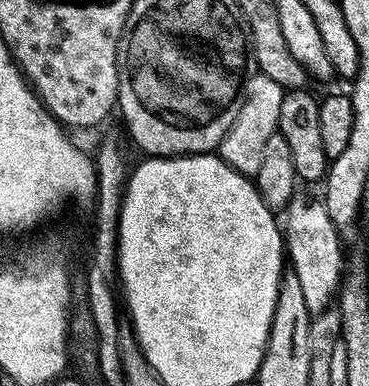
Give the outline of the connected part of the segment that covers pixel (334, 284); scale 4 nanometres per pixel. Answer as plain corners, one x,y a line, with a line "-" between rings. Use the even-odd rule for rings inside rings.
305,192
293,198
285,220
286,251
292,271
299,277
307,308
313,316
320,316
334,305
345,274
341,231
331,220
324,201
311,198

